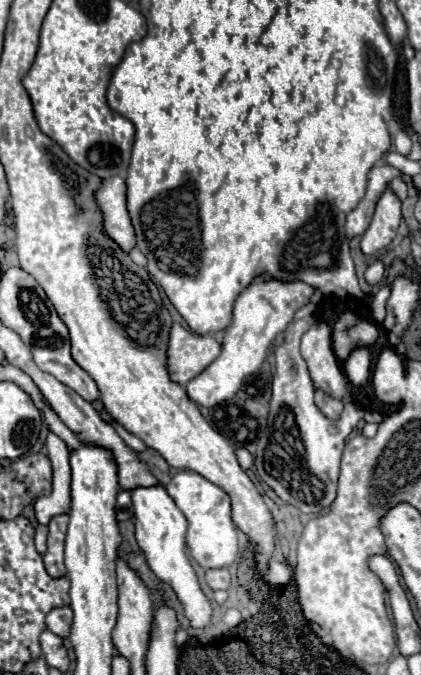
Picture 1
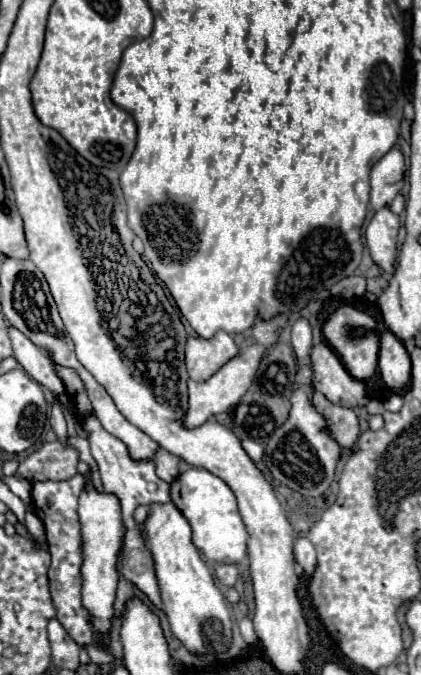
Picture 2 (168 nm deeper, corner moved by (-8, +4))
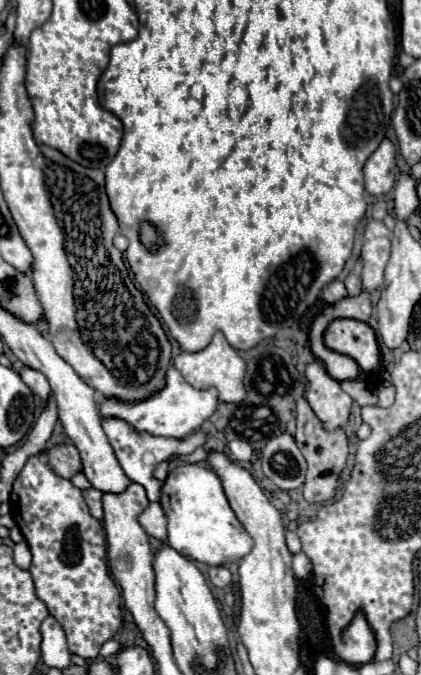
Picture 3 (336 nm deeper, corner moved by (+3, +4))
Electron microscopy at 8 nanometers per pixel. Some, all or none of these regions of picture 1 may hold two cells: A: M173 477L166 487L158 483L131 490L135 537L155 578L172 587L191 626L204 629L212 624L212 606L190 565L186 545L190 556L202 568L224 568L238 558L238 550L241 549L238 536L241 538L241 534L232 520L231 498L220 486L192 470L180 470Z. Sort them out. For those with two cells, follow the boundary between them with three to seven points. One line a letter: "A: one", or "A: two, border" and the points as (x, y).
A: two, border (166, 487), (167, 493), (185, 517), (186, 531), (184, 539), (186, 544)

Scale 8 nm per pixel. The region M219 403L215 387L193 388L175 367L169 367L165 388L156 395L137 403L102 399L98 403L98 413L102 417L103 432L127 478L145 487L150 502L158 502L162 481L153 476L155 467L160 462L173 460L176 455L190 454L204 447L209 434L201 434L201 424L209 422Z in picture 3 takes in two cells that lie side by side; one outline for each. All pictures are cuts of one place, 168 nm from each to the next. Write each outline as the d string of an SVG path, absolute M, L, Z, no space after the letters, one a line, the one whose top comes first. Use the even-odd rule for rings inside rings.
M169 367L165 378L165 388L147 400L137 403L125 403L114 399L102 399L98 403L101 417L115 416L153 436L185 438L194 431L201 430L203 422L209 422L211 415L217 410L220 399L215 387L206 389L193 388L175 367Z
M115 416L102 417L101 422L103 432L105 432L109 445L113 448L113 453L115 453L119 465L123 468L123 472L125 472L129 480L145 487L150 502L158 502L160 500L160 491L162 488L162 481L156 480L153 476L155 467L160 462L167 461L168 459L173 460L176 455L190 454L196 448L204 447L209 435L207 432L201 434L203 430L198 430L185 438L177 439L153 436L153 434L148 434L145 431L139 431L134 426L131 426L131 424L125 422L125 420L115 418Z

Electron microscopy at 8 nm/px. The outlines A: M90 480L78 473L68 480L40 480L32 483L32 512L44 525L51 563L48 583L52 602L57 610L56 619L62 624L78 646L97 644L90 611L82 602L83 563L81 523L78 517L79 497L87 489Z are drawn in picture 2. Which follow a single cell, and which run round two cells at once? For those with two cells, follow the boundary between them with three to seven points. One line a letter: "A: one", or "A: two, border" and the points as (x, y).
A: one

